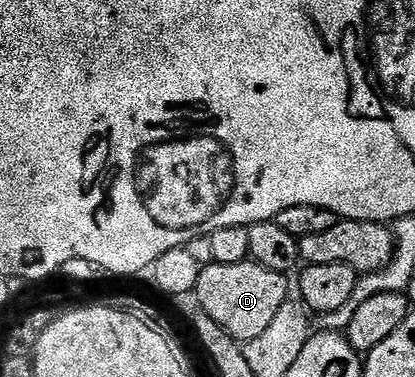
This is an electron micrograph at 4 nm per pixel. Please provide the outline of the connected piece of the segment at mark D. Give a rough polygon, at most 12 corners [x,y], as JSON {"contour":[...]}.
{"contour":[[260,263],[202,267],[198,302],[236,341],[256,340],[288,300]]}

